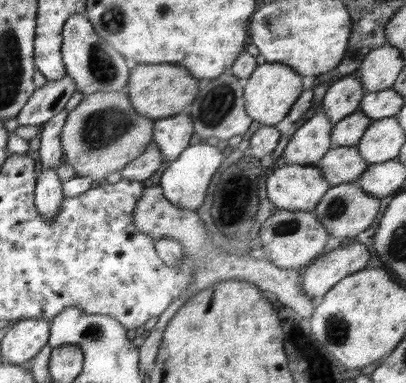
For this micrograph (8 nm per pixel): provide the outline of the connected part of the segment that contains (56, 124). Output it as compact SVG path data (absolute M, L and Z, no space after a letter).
M64 109L41 126L41 145L37 152L42 169L57 170L62 165L61 130L67 114L68 111Z

